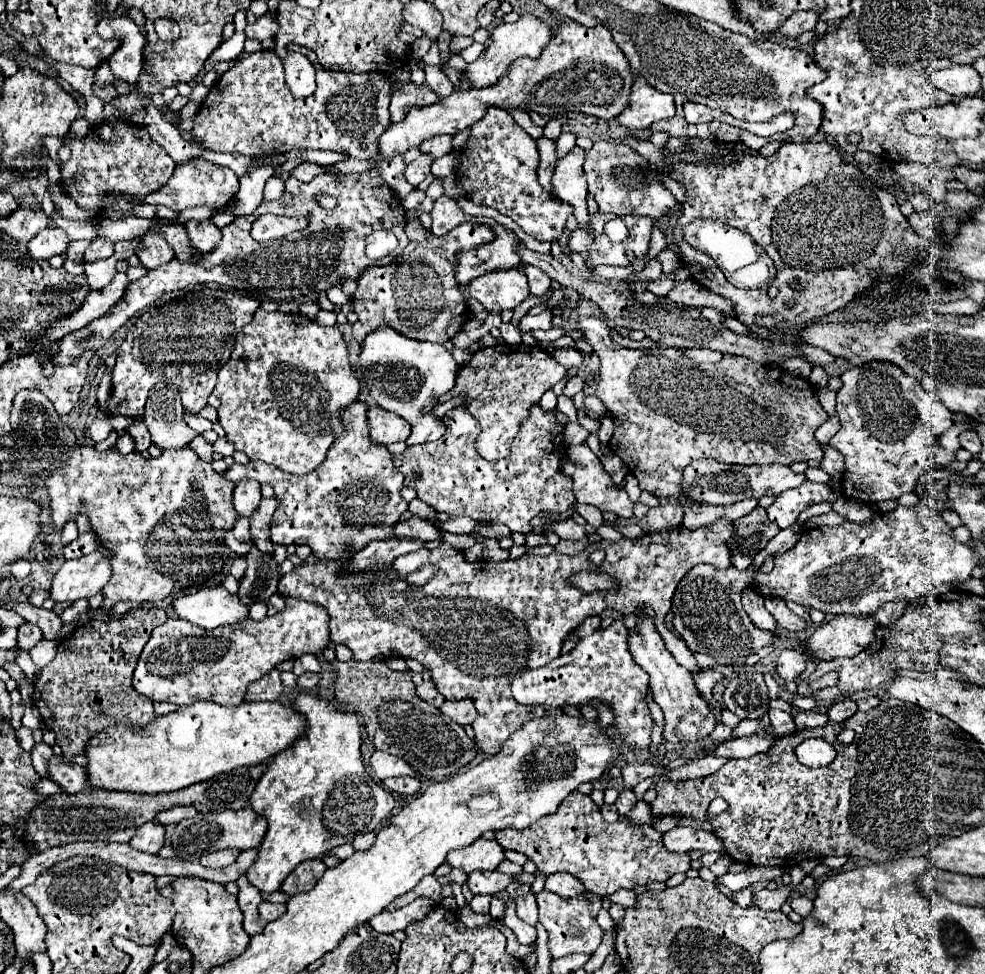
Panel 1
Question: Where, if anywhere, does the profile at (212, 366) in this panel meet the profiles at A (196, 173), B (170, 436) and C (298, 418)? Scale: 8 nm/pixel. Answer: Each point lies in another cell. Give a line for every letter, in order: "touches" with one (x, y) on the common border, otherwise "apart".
A: apart
B: touches (145, 402)
C: touches (231, 348)

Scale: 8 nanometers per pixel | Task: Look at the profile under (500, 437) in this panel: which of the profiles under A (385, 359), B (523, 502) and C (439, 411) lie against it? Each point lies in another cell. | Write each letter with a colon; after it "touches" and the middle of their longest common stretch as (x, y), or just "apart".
A: touches (452, 385)
B: touches (480, 431)
C: touches (453, 398)

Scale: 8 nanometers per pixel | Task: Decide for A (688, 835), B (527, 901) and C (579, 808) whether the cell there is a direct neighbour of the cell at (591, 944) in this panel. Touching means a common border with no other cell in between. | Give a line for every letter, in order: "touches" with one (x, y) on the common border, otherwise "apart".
A: apart
B: touches (537, 907)
C: touches (594, 893)

